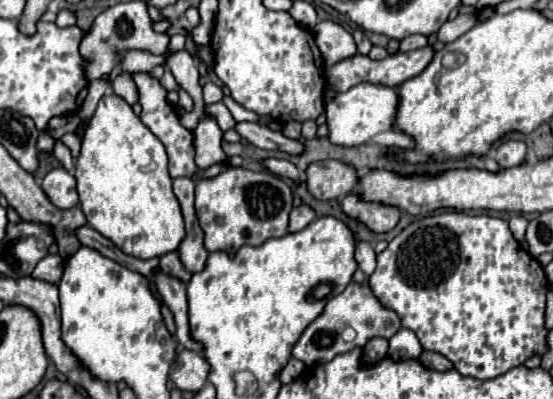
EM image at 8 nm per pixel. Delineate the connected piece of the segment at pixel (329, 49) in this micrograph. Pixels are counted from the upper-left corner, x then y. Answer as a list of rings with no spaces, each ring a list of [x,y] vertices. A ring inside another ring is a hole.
[[[321,20],[313,28],[313,38],[317,48],[323,54],[325,66],[333,66],[337,60],[345,60],[345,56],[355,56],[355,40],[353,36],[339,24],[331,20]]]

